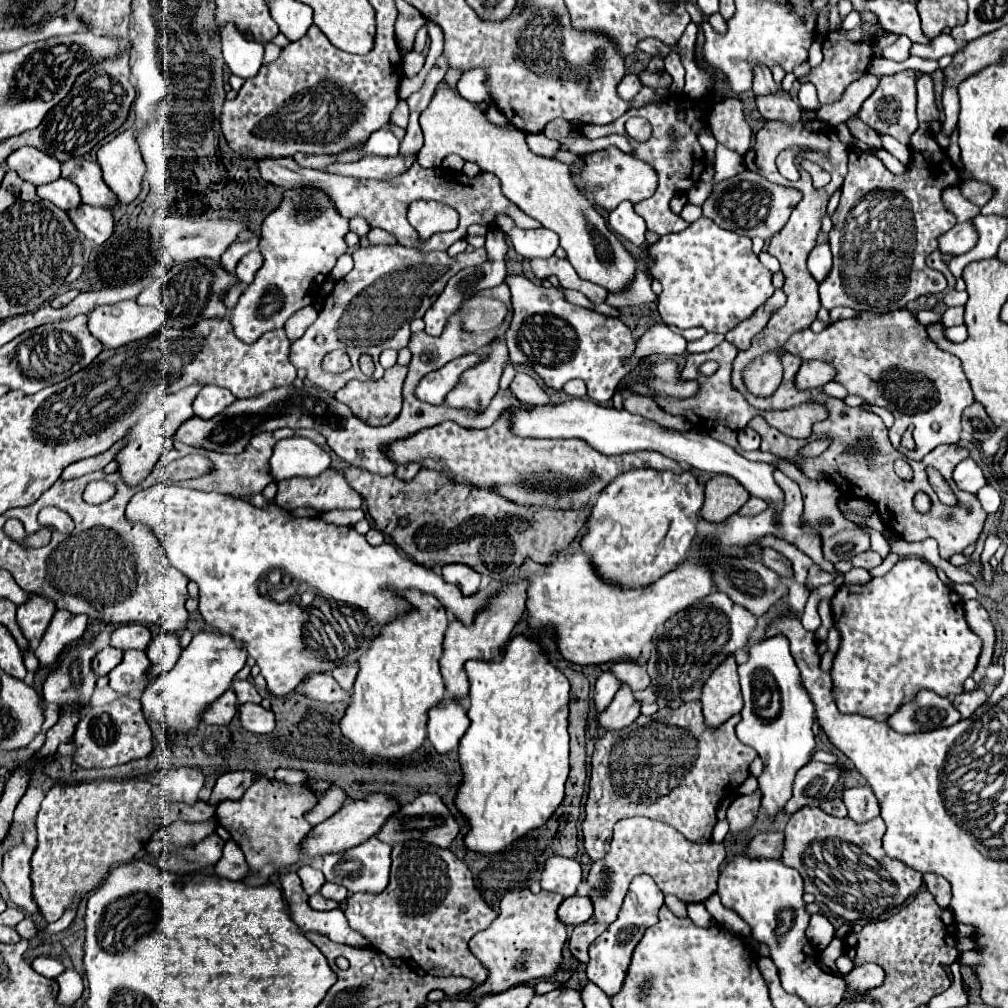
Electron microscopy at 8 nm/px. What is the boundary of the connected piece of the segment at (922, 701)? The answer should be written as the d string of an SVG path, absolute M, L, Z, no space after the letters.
M920 691L912 701L904 703L888 723L900 733L932 731L950 727L960 721L960 713L954 709L948 697L940 697L934 691Z

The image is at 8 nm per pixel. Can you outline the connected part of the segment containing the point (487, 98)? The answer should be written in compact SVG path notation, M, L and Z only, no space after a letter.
M470 69L468 73L464 73L456 85L458 93L468 99L468 101L476 101L476 103L488 103L488 105L494 105L494 99L488 91L488 85L486 85L486 71L484 69Z

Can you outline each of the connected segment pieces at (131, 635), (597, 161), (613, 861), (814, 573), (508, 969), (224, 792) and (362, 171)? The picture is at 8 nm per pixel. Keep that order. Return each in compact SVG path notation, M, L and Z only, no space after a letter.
M132 623L132 625L120 625L114 633L112 633L112 641L110 645L122 651L128 649L146 649L148 643L152 641L148 627Z
M602 149L600 153L582 157L582 165L578 165L578 167L580 167L580 179L576 181L576 187L582 193L592 195L594 203L606 211L616 209L618 203L622 203L622 201L640 203L640 201L652 197L658 187L658 175L652 165L648 165L636 157L628 157L628 155L620 153L618 149Z
M646 817L622 819L614 825L614 837L610 841L608 855L600 861L594 861L588 875L588 883L594 889L590 893L594 903L594 919L598 923L616 921L622 899L628 893L628 885L640 873L656 873L656 885L664 895L676 895L684 903L702 903L716 891L716 879L724 859L726 853L722 843L692 843L674 827Z
M812 565L810 571L808 571L808 581L812 587L820 587L820 585L826 585L826 583L832 583L836 579L834 573L826 573L822 571L818 565Z
M520 889L504 895L500 901L500 915L488 929L476 933L470 941L472 953L484 961L490 971L488 981L474 989L470 993L472 997L480 999L488 993L500 993L512 985L530 983L532 979L548 979L556 973L562 963L564 941L568 939L568 925L562 923L556 913L562 901L562 895L550 891L540 891L534 895L530 889Z
M234 771L234 773L224 773L210 797L210 803L216 805L218 801L238 800L244 794L244 789L248 789L254 781L258 781L264 775L252 773L252 771Z
M364 155L360 161L354 163L332 163L328 169L330 173L352 175L360 179L394 179L396 175L408 171L416 155L396 155L396 157L378 157L378 155Z

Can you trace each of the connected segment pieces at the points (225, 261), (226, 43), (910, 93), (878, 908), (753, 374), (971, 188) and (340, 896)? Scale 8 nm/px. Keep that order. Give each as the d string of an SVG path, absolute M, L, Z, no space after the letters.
M250 237L248 241L234 241L226 251L224 251L224 255L222 255L222 259L220 259L220 265L230 273L230 275L234 275L234 269L236 269L236 263L246 255L246 253L250 253L252 249L258 249L258 237Z
M226 23L222 33L222 53L230 71L242 79L254 77L264 63L264 45L252 45L242 37L234 23Z
M912 69L900 71L896 75L886 75L880 77L880 85L876 91L864 101L860 109L860 119L866 125L872 125L878 133L892 135L900 143L908 145L910 137L918 129L918 119L916 119L916 73Z
M812 805L794 813L784 833L784 863L800 871L806 893L816 895L818 903L824 903L848 923L878 919L900 907L924 883L920 871L884 853L882 835L886 833L886 825L882 817L868 823L854 823L850 817L838 819Z
M770 351L762 357L756 357L748 367L744 367L742 379L752 395L768 397L780 385L782 374L780 353Z
M974 179L972 181L964 181L960 185L960 189L962 189L962 195L968 201L972 201L974 205L978 205L978 207L984 207L994 195L994 189L988 183L980 183L980 181L974 181Z
M324 883L322 889L320 889L320 893L322 893L326 899L334 899L334 901L338 901L338 903L342 903L342 901L346 899L346 895L348 895L348 891L346 891L342 885L338 885L338 883Z

